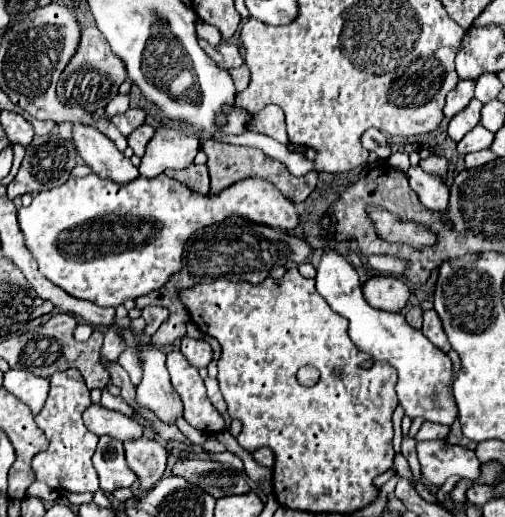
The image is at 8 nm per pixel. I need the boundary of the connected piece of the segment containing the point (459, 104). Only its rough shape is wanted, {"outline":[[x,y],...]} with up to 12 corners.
{"outline":[[459,81],[447,95],[447,119],[471,103],[475,81]]}

